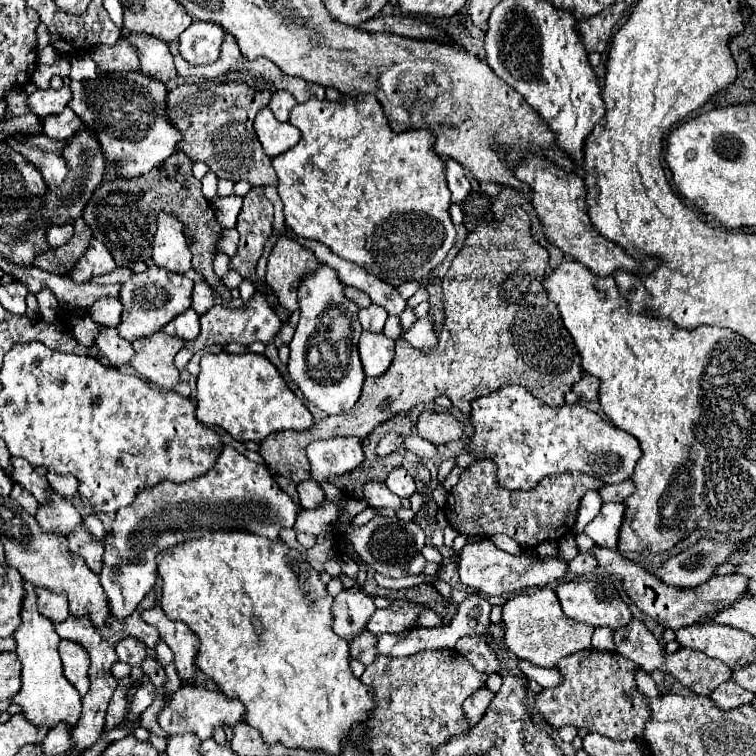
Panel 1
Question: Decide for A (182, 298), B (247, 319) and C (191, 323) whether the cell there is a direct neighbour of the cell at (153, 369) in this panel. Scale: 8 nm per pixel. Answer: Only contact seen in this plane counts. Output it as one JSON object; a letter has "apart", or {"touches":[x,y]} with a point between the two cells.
{"A":{"touches":[148,335]},"B":{"touches":[176,355]},"C":{"touches":[174,335]}}

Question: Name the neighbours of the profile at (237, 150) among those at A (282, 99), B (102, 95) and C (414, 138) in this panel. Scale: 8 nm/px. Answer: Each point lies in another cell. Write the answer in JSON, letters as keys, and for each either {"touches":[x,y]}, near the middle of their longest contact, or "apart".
{"A":{"touches":[270,97]},"B":{"touches":[172,121]},"C":{"touches":[274,171]}}

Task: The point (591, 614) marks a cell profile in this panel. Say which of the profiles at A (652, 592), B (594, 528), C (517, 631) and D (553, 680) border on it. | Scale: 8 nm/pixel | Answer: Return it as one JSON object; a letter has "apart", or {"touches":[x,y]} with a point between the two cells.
{"A":{"touches":[610,579]},"B":"apart","C":{"touches":[569,616]},"D":"apart"}

